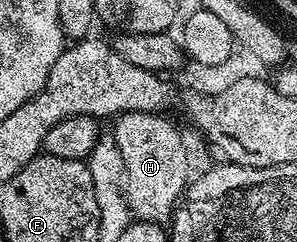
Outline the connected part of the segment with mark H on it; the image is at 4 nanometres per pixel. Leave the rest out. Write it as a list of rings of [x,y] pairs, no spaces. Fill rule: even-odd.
[[[128,111],[115,120],[112,137],[126,165],[125,197],[140,222],[166,222],[189,183],[189,155],[182,135],[164,114]]]

